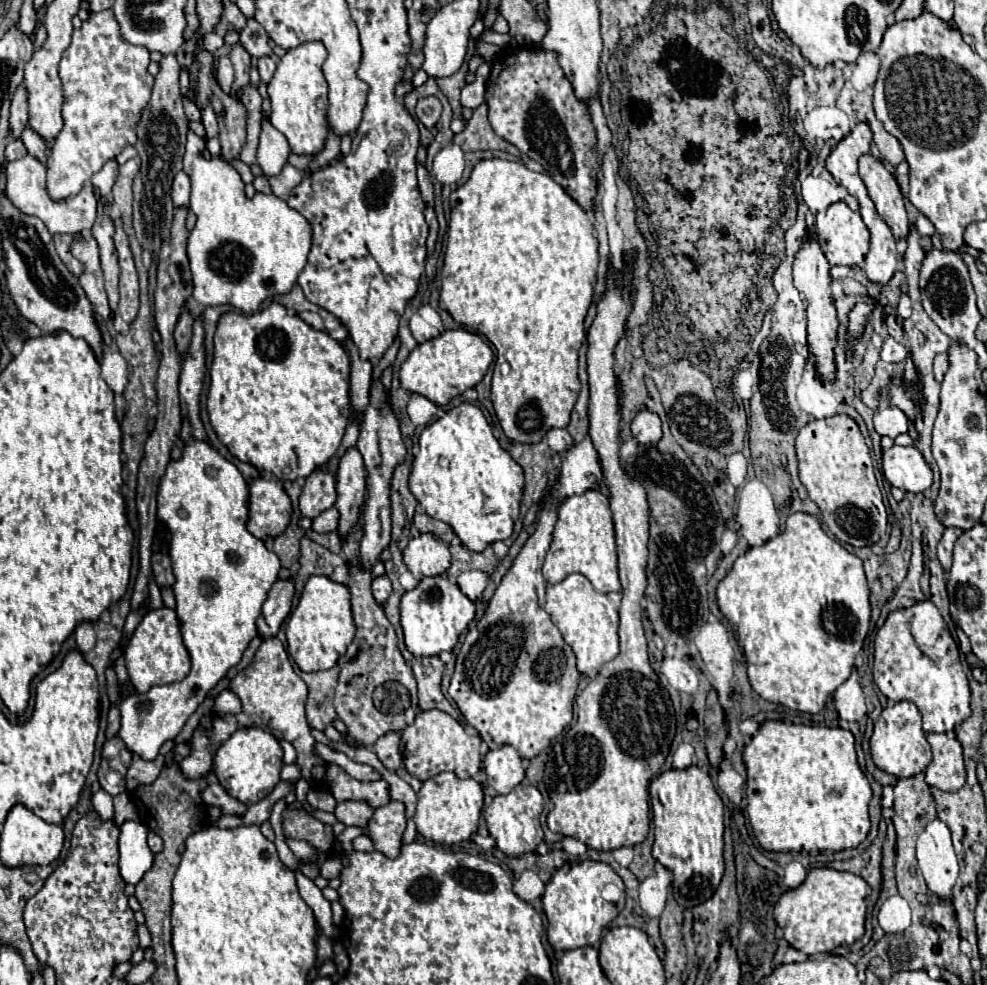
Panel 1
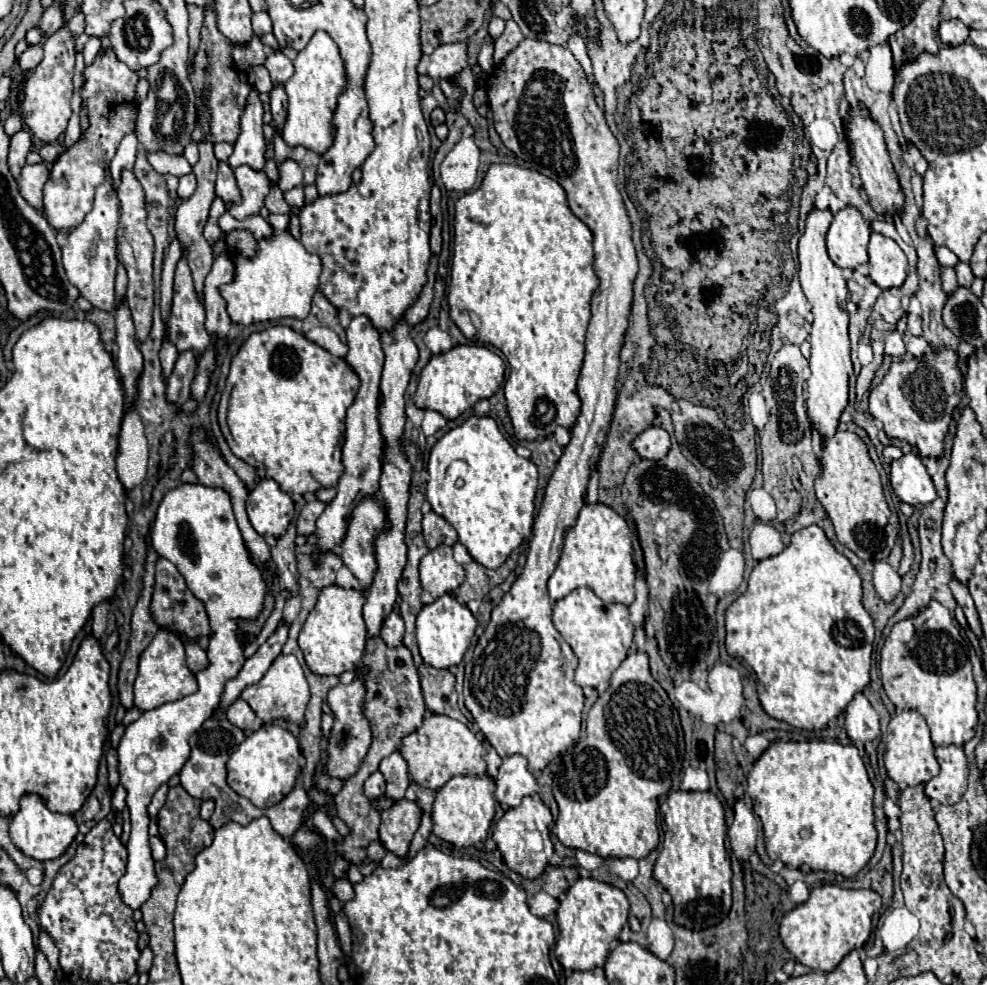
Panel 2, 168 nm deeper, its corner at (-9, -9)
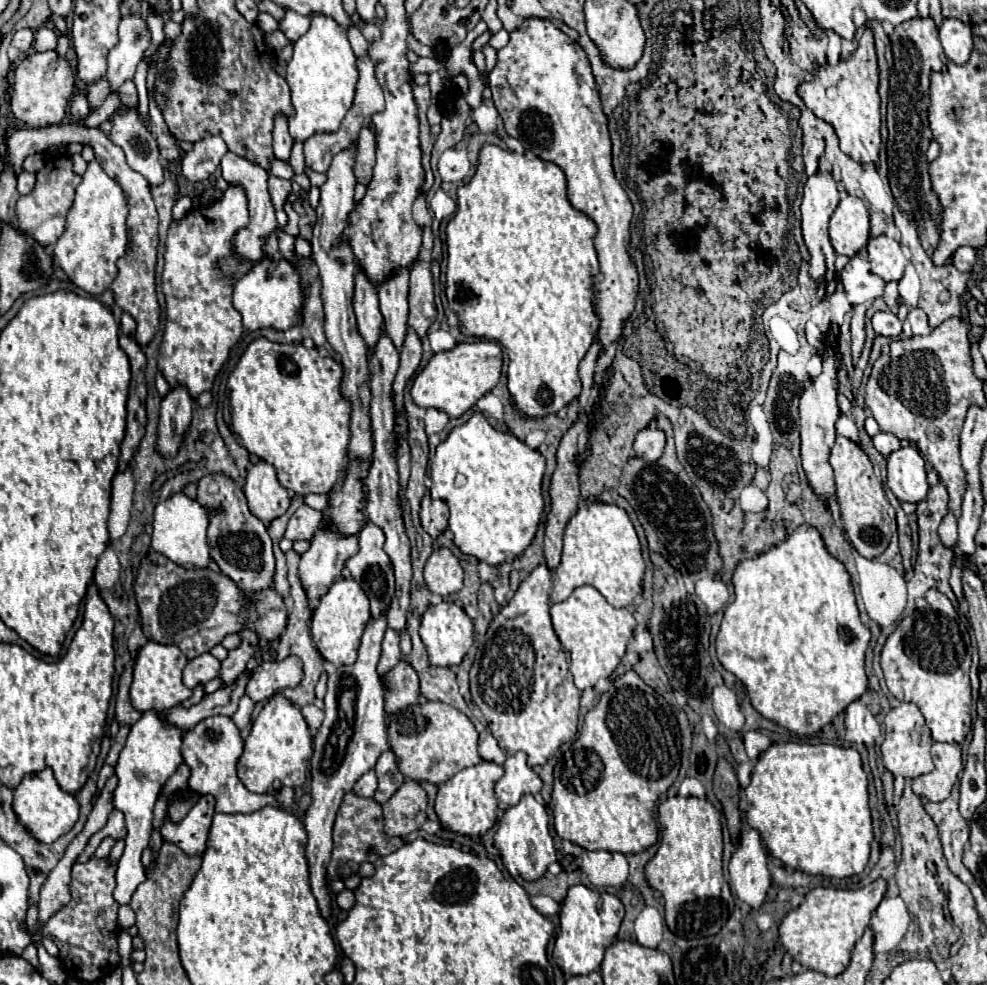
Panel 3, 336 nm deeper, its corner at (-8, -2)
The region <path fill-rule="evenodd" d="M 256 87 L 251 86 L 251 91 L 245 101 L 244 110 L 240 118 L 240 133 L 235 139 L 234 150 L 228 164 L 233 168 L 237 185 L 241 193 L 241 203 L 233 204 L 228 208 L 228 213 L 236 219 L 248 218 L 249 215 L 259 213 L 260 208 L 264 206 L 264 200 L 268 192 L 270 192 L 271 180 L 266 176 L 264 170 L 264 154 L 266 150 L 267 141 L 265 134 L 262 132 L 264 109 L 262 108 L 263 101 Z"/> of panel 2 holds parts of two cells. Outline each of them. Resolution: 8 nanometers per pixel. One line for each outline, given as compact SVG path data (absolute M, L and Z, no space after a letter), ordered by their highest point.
M251 86L240 118L240 133L233 143L233 153L228 158L231 168L245 165L252 167L252 170L264 170L264 154L268 142L262 132L262 116L265 111L260 94L256 87Z
M240 165L233 168L233 171L241 193L241 203L229 207L228 213L241 220L259 213L270 192L271 180L263 170L252 170L250 166Z

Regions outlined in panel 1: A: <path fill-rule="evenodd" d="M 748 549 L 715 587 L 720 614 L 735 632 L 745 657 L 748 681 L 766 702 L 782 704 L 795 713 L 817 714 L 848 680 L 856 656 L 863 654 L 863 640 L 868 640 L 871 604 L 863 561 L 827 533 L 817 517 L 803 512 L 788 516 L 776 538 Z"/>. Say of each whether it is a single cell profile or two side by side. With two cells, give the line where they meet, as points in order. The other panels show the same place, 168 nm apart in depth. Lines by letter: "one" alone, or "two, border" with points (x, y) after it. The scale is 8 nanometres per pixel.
A: one

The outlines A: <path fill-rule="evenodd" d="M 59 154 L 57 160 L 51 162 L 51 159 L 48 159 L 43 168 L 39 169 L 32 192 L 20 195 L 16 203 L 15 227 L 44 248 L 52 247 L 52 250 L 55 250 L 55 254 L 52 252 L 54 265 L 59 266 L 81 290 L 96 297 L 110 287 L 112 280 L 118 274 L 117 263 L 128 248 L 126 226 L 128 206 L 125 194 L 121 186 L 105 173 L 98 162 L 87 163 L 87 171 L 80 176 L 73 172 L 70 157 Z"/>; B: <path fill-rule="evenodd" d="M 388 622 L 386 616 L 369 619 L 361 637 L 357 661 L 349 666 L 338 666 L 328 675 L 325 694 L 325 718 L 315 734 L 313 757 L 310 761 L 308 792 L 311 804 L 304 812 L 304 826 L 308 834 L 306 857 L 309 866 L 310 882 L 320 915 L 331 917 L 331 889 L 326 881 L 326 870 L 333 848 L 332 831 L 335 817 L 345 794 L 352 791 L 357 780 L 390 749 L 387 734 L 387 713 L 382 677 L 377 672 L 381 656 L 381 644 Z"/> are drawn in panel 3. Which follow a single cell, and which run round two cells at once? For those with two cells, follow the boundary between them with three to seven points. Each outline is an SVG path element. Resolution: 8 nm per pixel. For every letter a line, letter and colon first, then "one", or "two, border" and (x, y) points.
A: two, border (82, 176), (75, 188), (71, 205), (66, 212), (65, 226), (52, 246)
B: one

